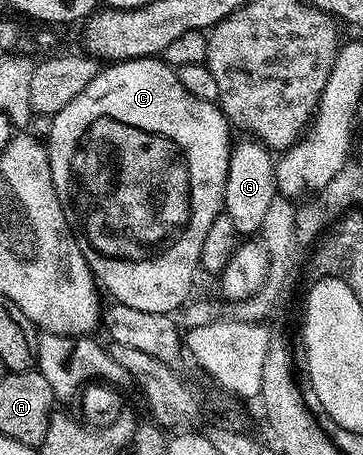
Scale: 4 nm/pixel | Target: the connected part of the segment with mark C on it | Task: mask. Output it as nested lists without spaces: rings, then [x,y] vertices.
[[[160,57],[146,59],[122,59],[105,66],[96,74],[94,81],[66,105],[57,115],[51,116],[52,128],[48,131],[46,146],[48,160],[54,177],[56,192],[60,203],[68,213],[68,224],[76,236],[76,244],[80,246],[81,253],[90,265],[92,275],[97,284],[105,292],[112,294],[111,298],[122,305],[130,305],[130,309],[142,309],[142,313],[162,313],[172,315],[188,299],[192,291],[192,282],[198,276],[200,254],[202,253],[202,240],[210,230],[214,217],[222,213],[224,206],[224,186],[226,173],[230,165],[230,157],[234,146],[233,128],[230,126],[224,112],[216,103],[202,101],[194,97],[194,93],[186,93],[182,81],[178,81],[175,70],[169,67]]]

